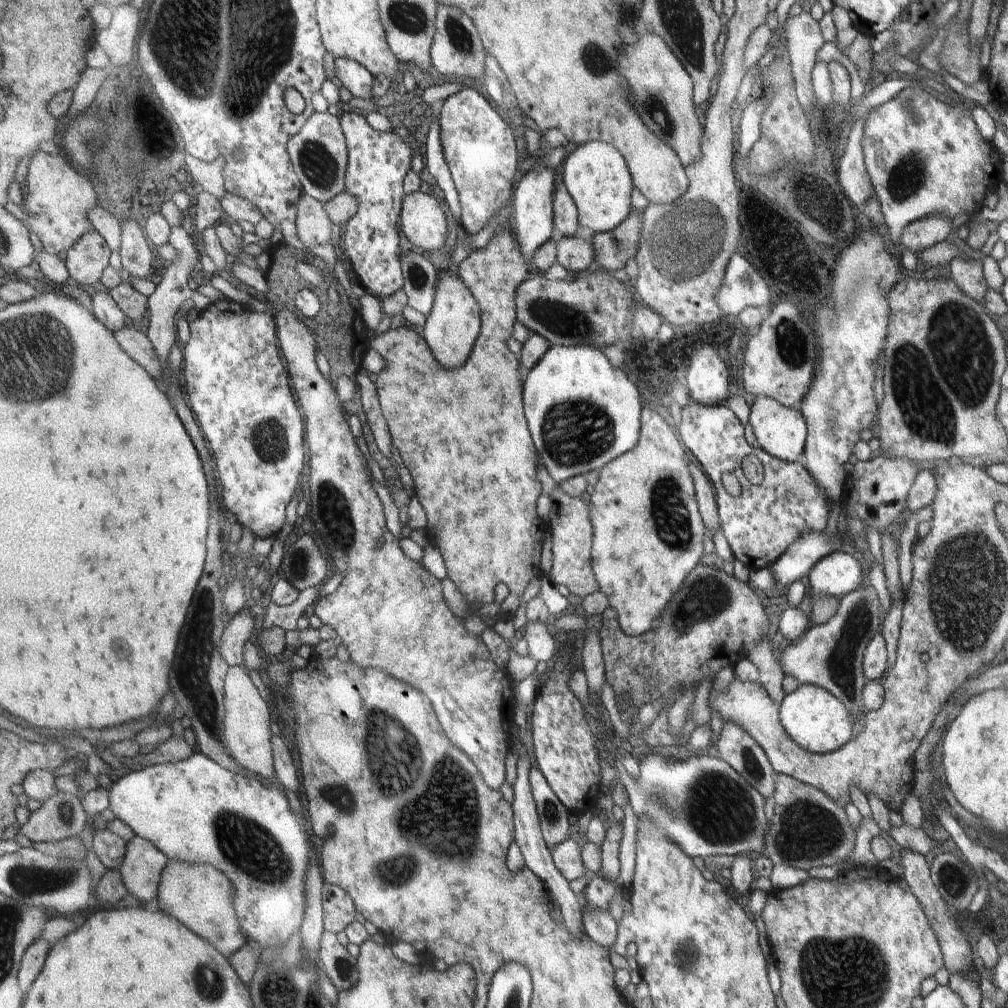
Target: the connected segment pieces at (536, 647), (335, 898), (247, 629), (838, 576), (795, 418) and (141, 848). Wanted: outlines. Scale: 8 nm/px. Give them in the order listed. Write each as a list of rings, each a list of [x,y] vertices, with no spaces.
[[[530,621],[524,630],[525,639],[529,642],[531,656],[538,662],[550,662],[558,652],[558,642],[548,630],[546,621]]]
[[[326,882],[323,895],[326,930],[340,934],[361,919],[356,901],[341,886]]]
[[[244,610],[230,617],[223,636],[222,652],[231,667],[244,667],[246,645],[256,630],[256,620]]]
[[[832,551],[815,564],[805,576],[806,593],[809,588],[818,595],[827,597],[844,596],[862,584],[860,562],[850,554]]]
[[[760,395],[755,397],[750,406],[749,423],[758,446],[762,450],[789,463],[801,461],[807,437],[807,426],[800,411],[782,406],[778,401]]]
[[[140,835],[129,843],[127,857],[120,871],[133,896],[142,902],[159,899],[169,860],[162,849]]]

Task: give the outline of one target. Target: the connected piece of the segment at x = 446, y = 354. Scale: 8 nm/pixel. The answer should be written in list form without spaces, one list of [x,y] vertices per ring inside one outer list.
[[[450,269],[440,270],[440,277],[435,307],[427,317],[423,336],[438,360],[446,365],[447,369],[455,369],[466,366],[472,358],[484,328],[483,310],[470,287],[459,276],[452,275]]]

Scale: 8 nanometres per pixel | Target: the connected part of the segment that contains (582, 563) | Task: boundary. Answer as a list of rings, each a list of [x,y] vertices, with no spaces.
[[[562,484],[551,494],[553,515],[550,516],[549,530],[553,538],[554,565],[549,579],[557,585],[566,585],[574,594],[574,600],[582,601],[601,590],[601,584],[593,567],[593,544],[595,526],[590,520],[592,509],[584,498],[567,493]]]

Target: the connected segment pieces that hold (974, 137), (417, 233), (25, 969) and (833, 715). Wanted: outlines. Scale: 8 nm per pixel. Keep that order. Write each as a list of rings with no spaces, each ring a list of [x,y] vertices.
[[[920,86],[906,87],[896,97],[874,107],[868,114],[861,147],[873,192],[878,197],[891,243],[895,247],[901,246],[900,239],[905,226],[919,218],[942,213],[958,223],[980,212],[986,193],[996,191],[1002,178],[1002,154],[992,143],[982,138],[971,111],[962,103],[954,100],[953,103],[955,106],[949,107]]]
[[[418,191],[405,196],[401,226],[415,249],[440,250],[448,242],[449,216],[434,193]]]
[[[44,936],[34,941],[34,944],[25,952],[25,959],[21,968],[19,979],[21,987],[27,996],[32,992],[34,983],[45,970],[45,964],[51,953],[51,942]]]
[[[800,685],[787,694],[781,700],[779,715],[788,736],[811,753],[825,755],[834,752],[853,738],[853,719],[846,705],[825,688],[816,685]]]

